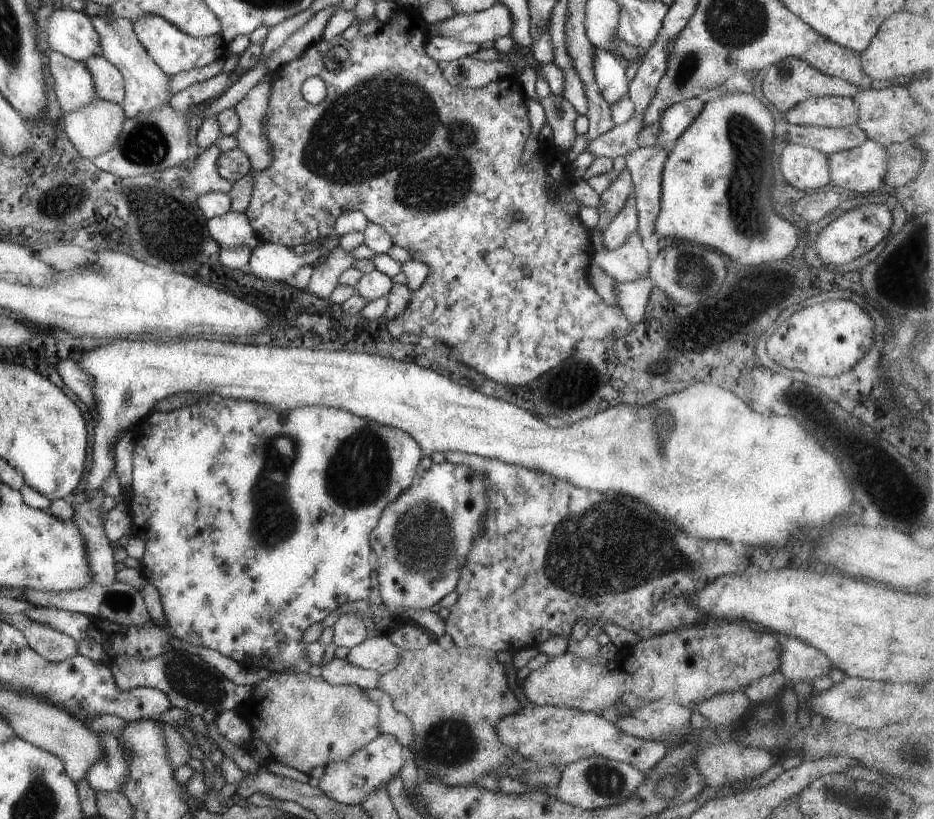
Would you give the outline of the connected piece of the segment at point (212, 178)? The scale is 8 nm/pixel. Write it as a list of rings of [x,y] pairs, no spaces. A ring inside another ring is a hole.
[[[211,145],[204,148],[201,154],[193,160],[193,166],[180,176],[187,190],[193,190],[196,195],[203,196],[207,192],[221,192],[228,194],[231,183],[222,179],[215,168],[215,162],[219,156],[219,146]]]

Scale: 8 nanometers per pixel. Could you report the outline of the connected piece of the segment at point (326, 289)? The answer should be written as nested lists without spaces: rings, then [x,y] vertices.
[[[337,248],[319,261],[317,266],[312,268],[312,273],[307,284],[307,289],[318,298],[327,299],[331,291],[337,285],[337,278],[342,270],[351,267],[355,258],[348,252]]]

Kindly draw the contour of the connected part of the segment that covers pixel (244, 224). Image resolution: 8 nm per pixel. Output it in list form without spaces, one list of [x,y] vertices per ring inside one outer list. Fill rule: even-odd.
[[[227,211],[221,216],[206,219],[205,226],[209,236],[221,249],[245,244],[251,249],[259,242],[244,213]]]

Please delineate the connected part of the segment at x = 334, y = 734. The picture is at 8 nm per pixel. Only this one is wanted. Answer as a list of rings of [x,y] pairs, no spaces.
[[[270,672],[269,676],[253,685],[253,694],[249,696],[252,711],[244,716],[250,725],[251,738],[261,740],[269,750],[269,760],[290,766],[309,775],[312,768],[324,767],[327,762],[341,762],[349,758],[355,750],[371,742],[379,734],[377,728],[377,704],[365,698],[363,689],[355,685],[331,685],[320,676],[307,673]]]

